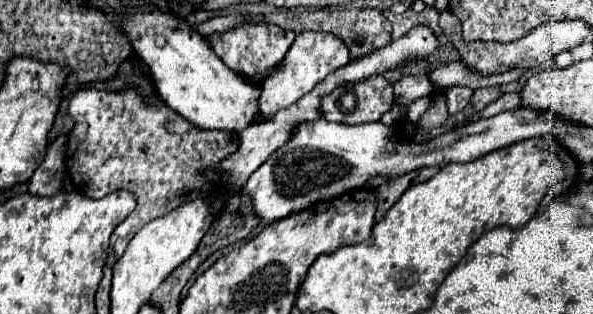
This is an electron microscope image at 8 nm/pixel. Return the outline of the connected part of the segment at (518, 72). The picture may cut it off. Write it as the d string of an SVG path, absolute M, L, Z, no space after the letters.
M451 62L451 64L441 64L435 72L429 74L429 78L443 88L463 84L463 86L477 90L477 88L485 88L493 84L517 81L525 72L526 69L513 68L503 74L479 74L461 62Z

